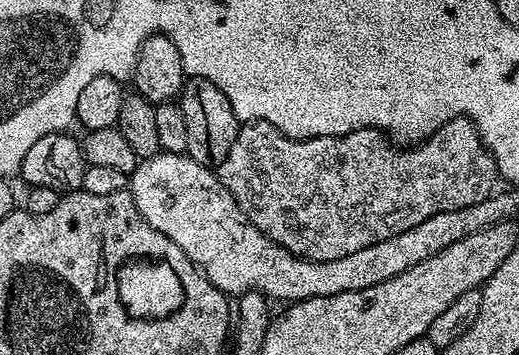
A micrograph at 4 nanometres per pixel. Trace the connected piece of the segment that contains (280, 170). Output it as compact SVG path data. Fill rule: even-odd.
M466 117L453 118L430 138L408 148L388 146L385 141L386 135L379 130L356 130L343 136L288 138L279 128L266 122L246 122L238 129L231 152L227 152L215 173L259 232L287 248L287 252L313 262L339 260L339 256L387 240L387 236L407 232L407 228L422 224L436 213L478 204L494 193L495 184L499 182L495 160Z

